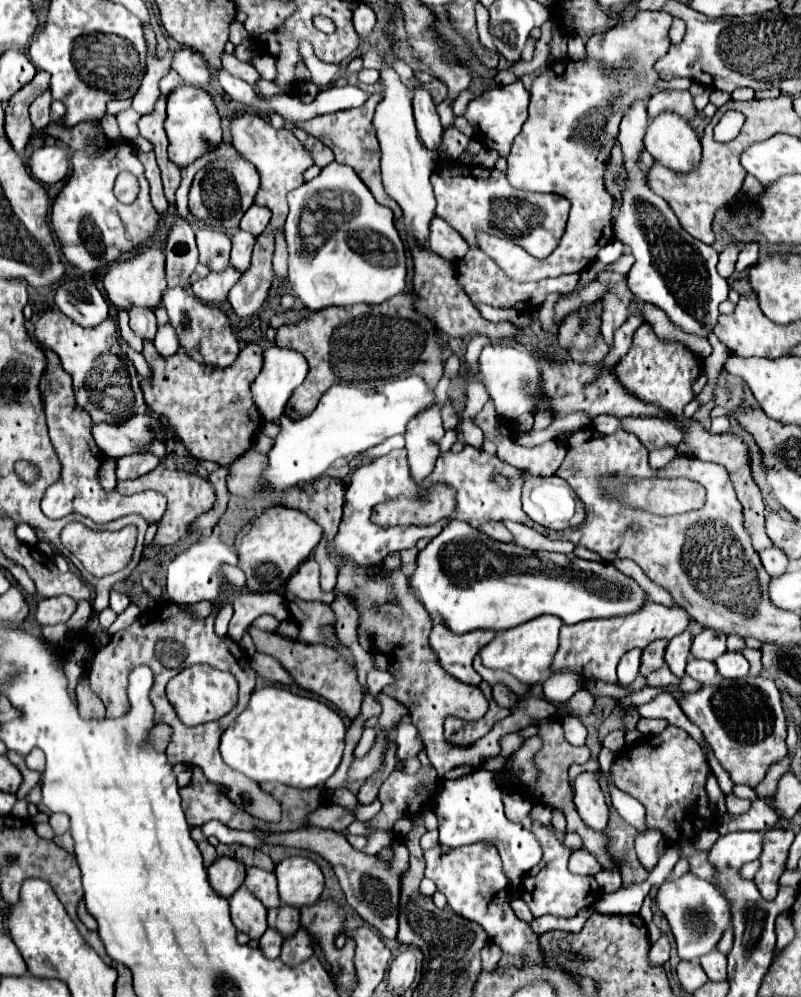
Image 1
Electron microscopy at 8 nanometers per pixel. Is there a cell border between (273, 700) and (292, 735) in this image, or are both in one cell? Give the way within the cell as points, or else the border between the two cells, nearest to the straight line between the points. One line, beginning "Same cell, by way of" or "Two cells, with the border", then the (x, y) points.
Same cell, by way of (283, 719)

